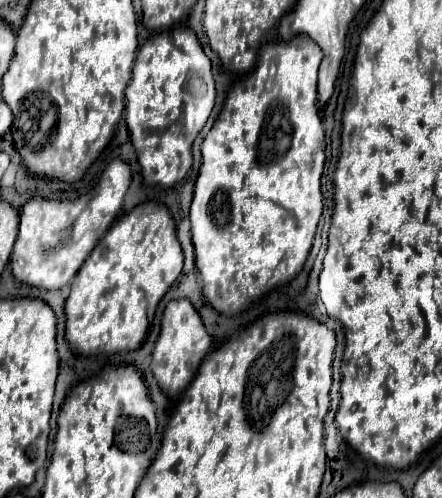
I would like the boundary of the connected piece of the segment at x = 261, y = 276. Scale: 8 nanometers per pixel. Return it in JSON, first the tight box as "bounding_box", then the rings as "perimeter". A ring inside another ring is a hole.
{"bounding_box":[190,36,326,316],"perimeter":[[[296,36],[290,42],[282,42],[282,44],[264,44],[260,48],[260,58],[258,64],[262,64],[268,72],[268,64],[276,62],[276,76],[272,80],[272,86],[268,90],[262,90],[262,76],[260,72],[250,72],[240,84],[236,84],[226,102],[224,108],[218,116],[218,120],[214,122],[214,126],[210,128],[210,132],[206,134],[204,142],[202,142],[202,156],[204,162],[200,166],[200,174],[194,186],[194,198],[192,198],[192,206],[190,206],[190,222],[192,222],[192,240],[194,240],[194,254],[196,254],[196,270],[202,278],[202,292],[204,298],[210,302],[210,306],[226,316],[236,316],[240,312],[244,312],[252,302],[256,302],[260,296],[264,296],[266,292],[272,292],[276,286],[280,284],[288,284],[304,266],[312,242],[314,242],[314,234],[318,228],[318,220],[322,216],[322,170],[324,170],[324,160],[326,160],[326,140],[324,140],[324,128],[322,128],[322,120],[318,114],[318,92],[316,92],[316,80],[318,80],[318,66],[322,60],[322,52],[318,48],[316,42],[312,42],[308,36]]]}

